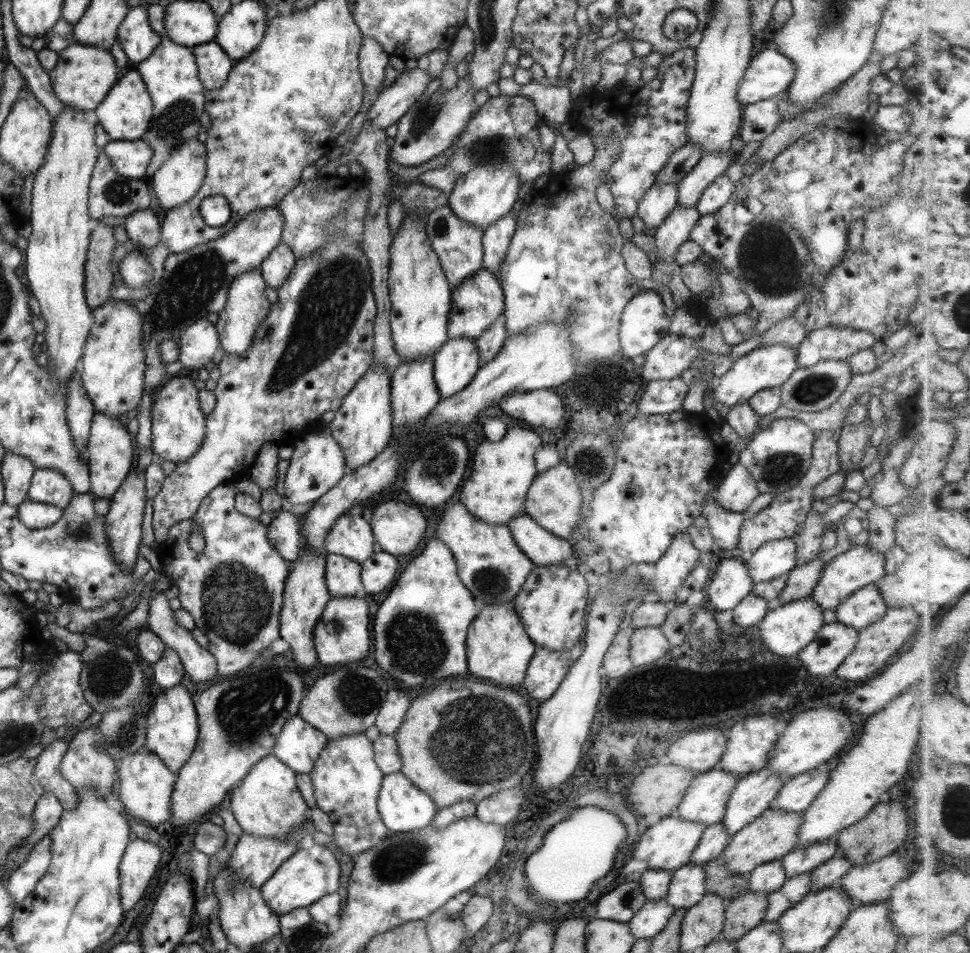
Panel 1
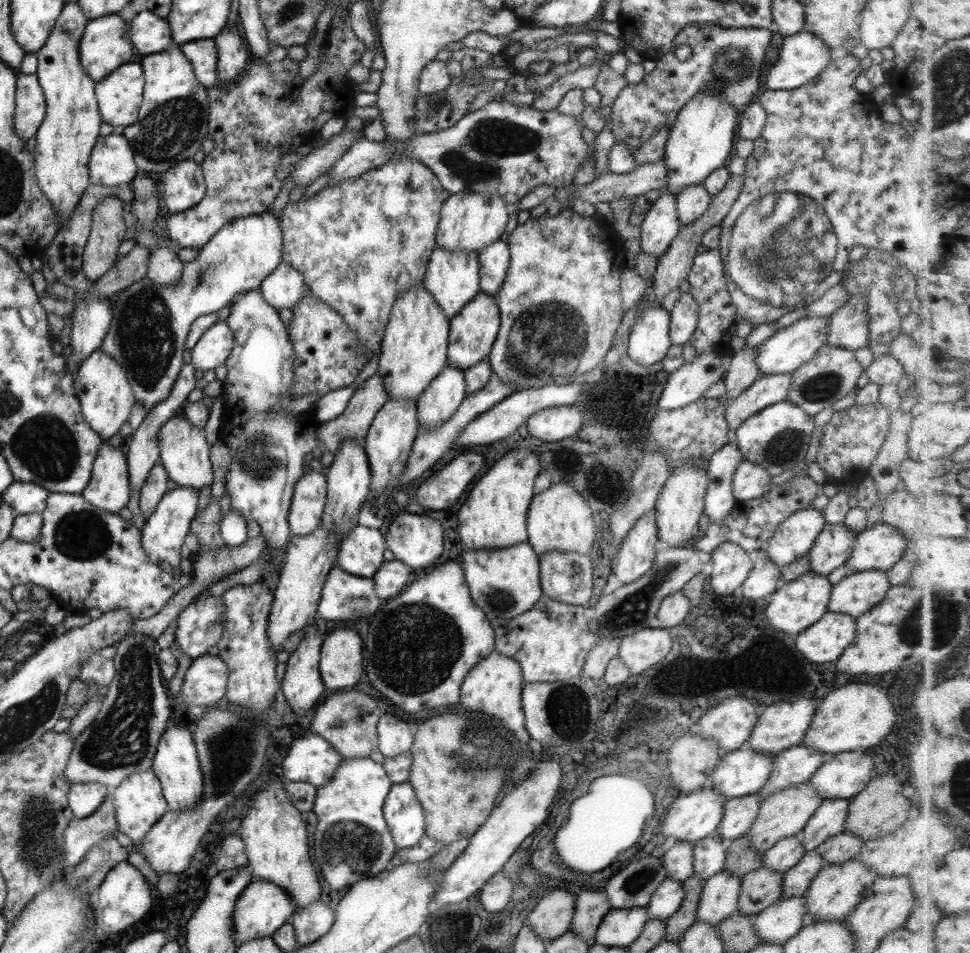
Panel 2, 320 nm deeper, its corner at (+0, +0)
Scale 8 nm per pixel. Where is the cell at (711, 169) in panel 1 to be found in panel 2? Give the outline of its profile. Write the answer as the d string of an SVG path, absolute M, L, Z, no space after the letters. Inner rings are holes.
M690 184L675 195L676 215L680 225L697 220L709 206L712 196L700 184Z

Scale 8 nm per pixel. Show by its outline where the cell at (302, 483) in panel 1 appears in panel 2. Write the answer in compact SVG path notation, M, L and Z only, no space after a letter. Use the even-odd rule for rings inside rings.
M311 469L294 486L287 524L290 534L307 536L320 526L326 499L326 478Z

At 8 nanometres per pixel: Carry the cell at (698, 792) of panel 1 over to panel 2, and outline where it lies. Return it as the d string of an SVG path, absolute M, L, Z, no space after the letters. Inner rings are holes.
M745 745L725 752L709 777L709 788L731 799L753 795L768 782L773 763L773 754L758 753Z

